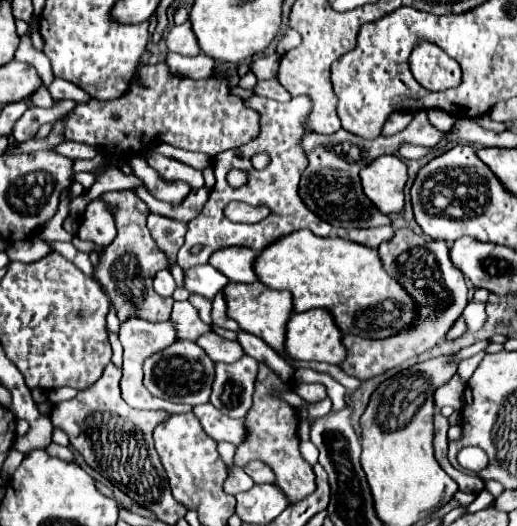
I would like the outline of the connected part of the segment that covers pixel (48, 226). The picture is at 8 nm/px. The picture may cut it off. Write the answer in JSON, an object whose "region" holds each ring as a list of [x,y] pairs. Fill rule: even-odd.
{"region":[[[63,191],[63,207],[59,207],[59,211],[55,213],[55,217],[51,219],[51,223],[45,223],[41,227],[41,233],[39,237],[45,241],[45,243],[53,243],[53,241],[71,241],[73,235],[69,235],[61,225],[63,225],[63,219],[67,217],[67,209],[69,207],[69,197],[67,197],[67,191]]]}

